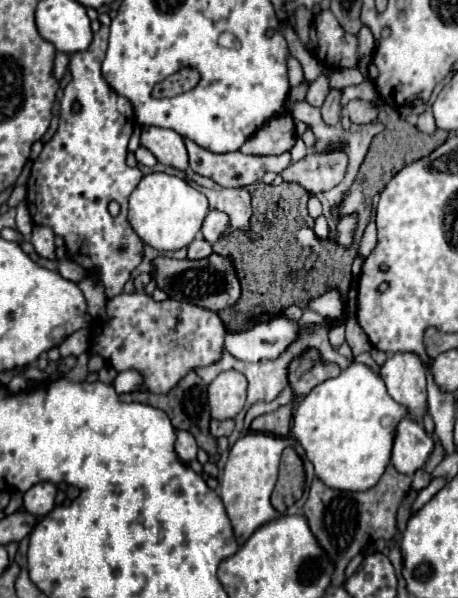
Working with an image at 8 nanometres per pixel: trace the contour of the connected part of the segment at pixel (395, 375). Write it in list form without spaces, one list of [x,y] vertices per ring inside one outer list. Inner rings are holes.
[[[414,352],[388,354],[380,366],[380,376],[388,388],[388,394],[410,408],[412,416],[426,412],[426,368]]]

